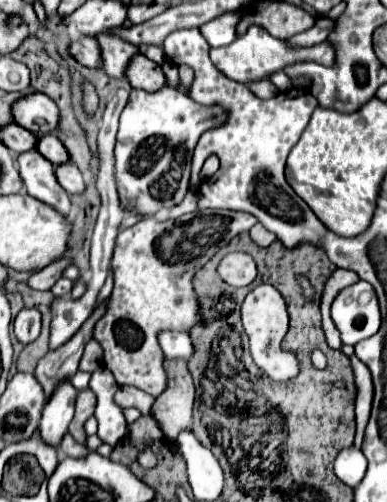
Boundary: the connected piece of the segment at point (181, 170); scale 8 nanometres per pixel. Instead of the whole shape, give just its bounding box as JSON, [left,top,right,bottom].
[115,87,225,217]

